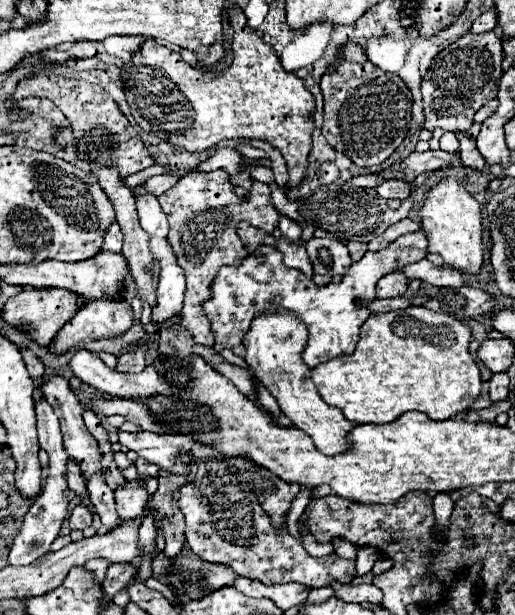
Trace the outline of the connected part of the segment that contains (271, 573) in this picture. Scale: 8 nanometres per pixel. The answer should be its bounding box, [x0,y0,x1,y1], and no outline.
[118,432,356,588]

